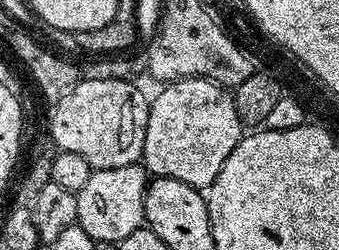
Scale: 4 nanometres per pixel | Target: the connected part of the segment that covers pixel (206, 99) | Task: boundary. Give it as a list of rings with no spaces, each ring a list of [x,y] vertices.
[[[178,79],[161,87],[148,109],[143,166],[153,176],[206,189],[222,173],[226,157],[234,153],[242,138],[233,92],[209,79]]]

